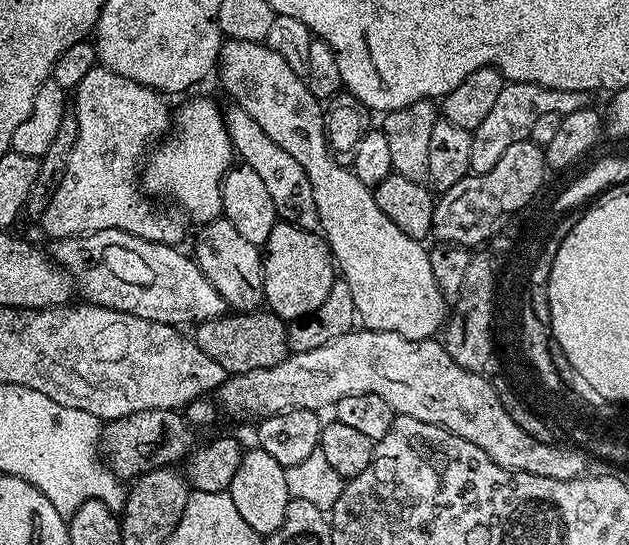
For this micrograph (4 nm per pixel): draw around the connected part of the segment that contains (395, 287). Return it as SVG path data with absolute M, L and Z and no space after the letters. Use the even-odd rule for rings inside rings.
M226 39L223 40L222 49L218 53L216 73L217 76L222 76L222 85L231 97L229 100L233 104L240 106L244 111L248 111L248 115L252 115L252 119L256 119L256 124L268 134L268 139L272 139L272 143L277 143L278 146L284 147L284 151L288 151L288 155L292 155L292 159L296 159L296 163L300 163L300 167L304 167L304 175L308 175L308 183L312 183L312 199L316 199L318 229L321 236L326 238L326 244L330 247L330 255L334 258L334 263L341 280L346 281L348 287L352 290L352 303L356 303L356 311L358 312L357 320L365 328L395 333L398 329L404 329L404 323L412 323L412 301L428 301L428 297L443 297L442 292L438 290L436 275L432 275L432 263L430 262L427 246L421 241L404 235L404 231L400 231L400 227L396 227L396 223L392 223L392 219L388 219L388 215L384 215L384 211L380 211L380 207L376 207L373 188L360 183L360 179L356 179L353 168L346 166L345 169L340 162L334 161L338 159L336 159L335 154L326 141L326 132L324 131L324 119L322 118L324 112L323 102L317 101L314 98L312 91L306 86L303 74L292 71L292 67L288 67L284 55L272 51L269 45L260 41L232 41Z

